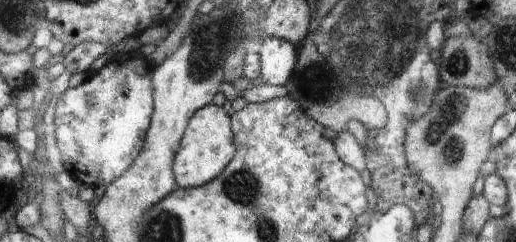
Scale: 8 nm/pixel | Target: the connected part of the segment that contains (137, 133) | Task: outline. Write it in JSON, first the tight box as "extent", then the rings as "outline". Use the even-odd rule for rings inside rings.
{"extent":[54,51,156,188],"outline":[[[137,51],[113,56],[95,75],[59,97],[54,120],[56,142],[69,176],[79,183],[93,188],[109,186],[141,154],[151,116],[156,112],[147,70],[147,66],[154,66],[147,60]]]}

